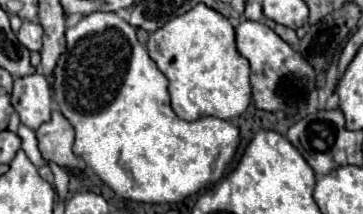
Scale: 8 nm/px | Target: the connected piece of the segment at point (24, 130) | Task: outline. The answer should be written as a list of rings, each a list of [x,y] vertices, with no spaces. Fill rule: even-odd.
[[[20,124],[20,128],[18,128],[18,132],[16,132],[16,134],[18,134],[18,136],[20,136],[20,140],[22,140],[22,150],[26,152],[26,156],[28,156],[32,162],[48,164],[48,162],[44,162],[44,160],[42,160],[40,150],[38,150],[38,142],[36,142],[36,136],[34,136],[34,132],[32,132],[28,126]]]

